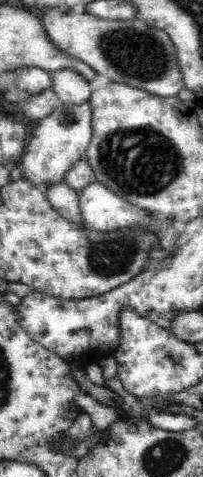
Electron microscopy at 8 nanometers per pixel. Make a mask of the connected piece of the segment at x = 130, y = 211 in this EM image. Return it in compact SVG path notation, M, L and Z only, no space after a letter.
M98 181L88 183L88 186L85 186L80 191L79 207L83 222L86 223L86 226L91 226L92 229L99 231L130 227L132 224L146 224L148 227L160 230L162 233L162 245L158 246L158 249L151 251L149 264L152 264L152 261L160 261L170 254L173 247L176 246L176 240L180 238L180 233L183 228L183 225L177 224L170 219L157 216L148 210L133 205L131 202L124 200L119 194L114 194L107 186L104 186L104 183Z

